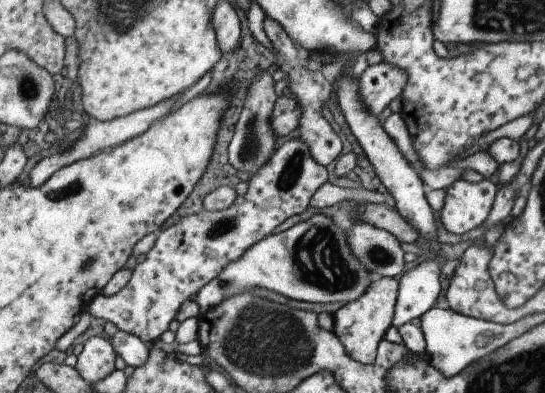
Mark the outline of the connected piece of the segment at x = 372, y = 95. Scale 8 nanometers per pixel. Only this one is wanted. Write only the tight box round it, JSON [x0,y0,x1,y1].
[358,61,407,117]

